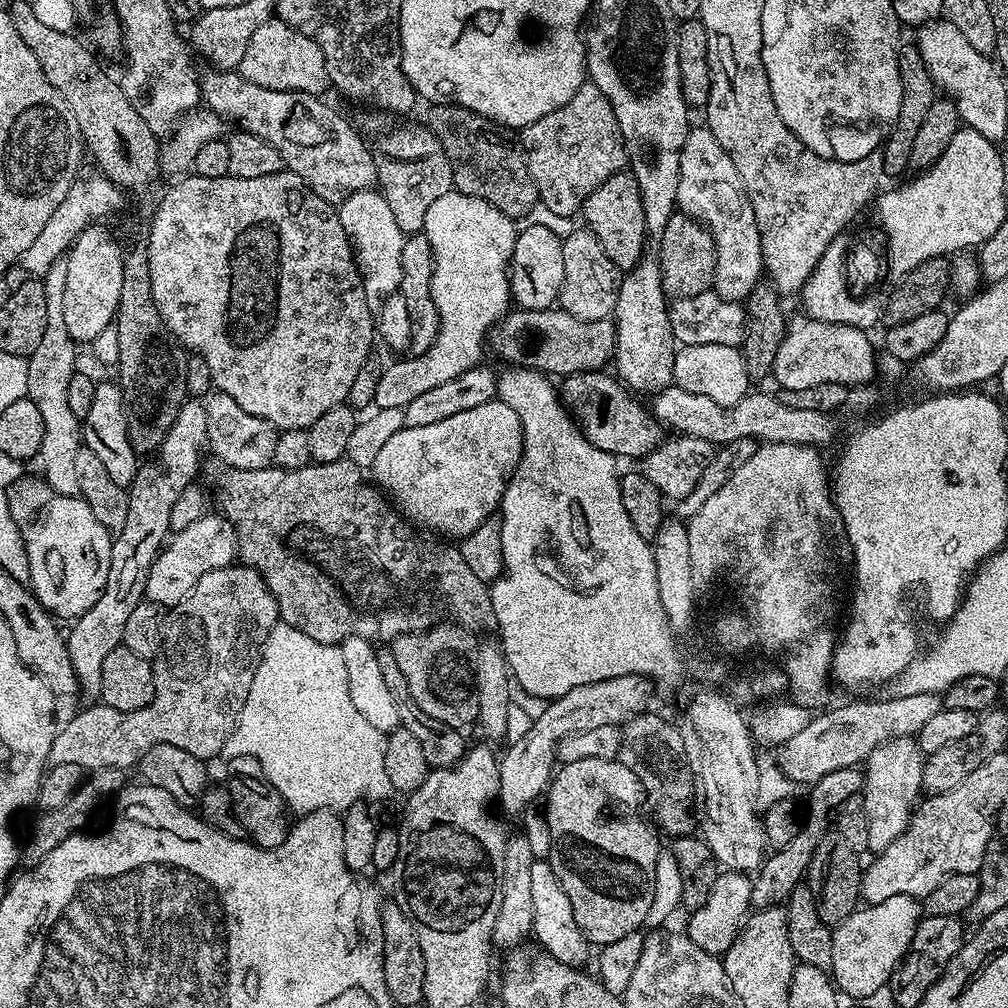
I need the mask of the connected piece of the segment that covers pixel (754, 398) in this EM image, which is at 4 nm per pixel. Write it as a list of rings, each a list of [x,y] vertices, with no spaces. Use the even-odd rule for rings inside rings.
[[[680,387],[663,388],[651,397],[650,411],[665,429],[676,434],[706,438],[714,446],[729,444],[738,438],[757,442],[773,440],[776,444],[821,446],[836,436],[833,417],[822,410],[794,410],[783,404],[779,395],[749,391],[736,405],[720,406],[703,394],[692,394]]]

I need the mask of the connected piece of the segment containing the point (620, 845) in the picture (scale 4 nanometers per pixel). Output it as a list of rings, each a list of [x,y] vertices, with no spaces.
[[[582,758],[579,762],[560,764],[555,769],[554,775],[546,789],[547,800],[548,813],[546,812],[546,819],[548,821],[548,829],[550,830],[550,850],[546,859],[554,870],[554,874],[558,874],[558,882],[562,882],[562,890],[566,890],[566,898],[570,898],[570,906],[574,906],[574,918],[578,922],[582,934],[588,939],[589,945],[603,946],[605,944],[613,944],[627,936],[637,935],[641,931],[639,928],[644,923],[646,925],[649,923],[653,913],[652,903],[656,897],[654,891],[656,888],[656,863],[660,857],[662,845],[660,845],[661,837],[658,835],[657,829],[653,827],[649,817],[646,815],[644,809],[646,804],[644,786],[638,782],[634,770],[626,767],[619,758],[615,760],[607,760],[606,758]]]

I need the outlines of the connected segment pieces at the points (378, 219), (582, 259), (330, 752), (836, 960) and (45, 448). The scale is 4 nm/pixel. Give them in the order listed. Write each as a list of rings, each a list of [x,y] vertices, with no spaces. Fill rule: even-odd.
[[[367,188],[350,194],[338,205],[342,230],[346,230],[352,244],[352,255],[356,258],[356,269],[366,290],[366,302],[376,314],[391,295],[399,293],[402,282],[402,246],[406,233],[398,226],[390,202],[386,202],[383,192]]]
[[[579,226],[569,236],[563,237],[562,246],[562,290],[559,307],[574,314],[579,320],[607,320],[616,311],[622,269],[610,262],[610,254],[602,250],[602,242],[587,226]]]
[[[284,623],[284,630],[288,630],[288,634],[286,634],[288,652],[286,652],[286,648],[280,646],[280,640],[278,640],[278,644],[274,644],[274,638],[266,638],[264,647],[260,649],[258,670],[254,670],[254,682],[250,682],[250,694],[246,694],[246,706],[242,706],[242,714],[238,718],[230,738],[226,738],[223,755],[229,761],[239,756],[258,758],[266,778],[272,783],[274,790],[278,790],[278,794],[282,794],[285,805],[293,813],[321,814],[327,808],[347,810],[363,800],[384,800],[388,795],[393,795],[394,789],[390,782],[390,774],[386,774],[386,746],[388,742],[385,733],[374,730],[374,726],[370,726],[370,722],[366,722],[366,718],[362,718],[362,714],[358,714],[357,708],[354,707],[354,701],[350,698],[350,686],[346,678],[346,662],[342,662],[339,647],[334,644],[318,642],[314,638],[310,638],[310,634],[302,634],[302,630],[298,630],[289,624]]]
[[[894,894],[886,902],[857,907],[842,923],[832,928],[831,979],[845,997],[864,1000],[889,987],[896,968],[908,953],[922,918],[922,904],[917,897]]]
[[[66,259],[54,262],[50,270],[42,278],[44,289],[46,290],[46,331],[42,333],[42,343],[38,345],[38,350],[34,350],[32,356],[27,357],[28,361],[28,395],[27,399],[38,406],[38,411],[42,413],[42,446],[38,463],[42,471],[42,479],[51,486],[52,491],[63,496],[80,496],[78,490],[78,462],[82,455],[82,421],[74,418],[74,413],[70,411],[69,395],[70,378],[78,370],[76,364],[76,351],[78,345],[70,338],[70,330],[66,330]]]

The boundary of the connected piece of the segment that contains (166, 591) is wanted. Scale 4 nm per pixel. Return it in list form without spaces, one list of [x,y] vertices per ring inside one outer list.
[[[219,514],[198,518],[198,522],[186,526],[186,530],[175,533],[167,541],[166,547],[157,556],[148,572],[144,595],[151,603],[159,604],[161,609],[173,608],[175,604],[188,597],[194,586],[198,586],[198,578],[202,578],[202,574],[229,567],[237,556],[236,528],[231,522]]]

